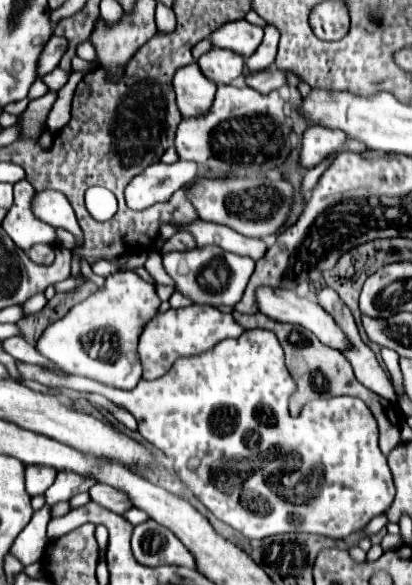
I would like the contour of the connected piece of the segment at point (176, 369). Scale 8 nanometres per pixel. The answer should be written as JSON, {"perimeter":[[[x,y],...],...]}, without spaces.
{"perimeter":[[[252,329],[252,331],[244,331],[238,339],[224,339],[218,345],[214,345],[210,351],[204,351],[196,357],[180,357],[172,369],[156,379],[156,381],[146,381],[142,379],[134,389],[130,391],[122,391],[122,389],[114,389],[96,381],[90,381],[86,377],[76,377],[76,375],[68,375],[68,377],[60,377],[54,371],[48,371],[44,367],[38,365],[26,365],[16,361],[16,369],[24,379],[34,379],[38,383],[50,385],[50,387],[64,387],[64,389],[74,389],[74,391],[88,391],[88,393],[100,393],[104,397],[108,397],[110,401],[114,401],[116,405],[126,407],[138,421],[138,433],[152,443],[156,449],[160,449],[166,457],[170,457],[174,463],[174,471],[180,477],[180,481],[224,523],[228,523],[230,527],[234,527],[236,531],[240,531],[246,539],[264,539],[264,537],[272,537],[272,535],[280,535],[280,533],[314,533],[314,535],[324,535],[324,537],[332,537],[332,539],[346,539],[350,533],[356,533],[360,529],[364,529],[370,519],[386,513],[394,501],[396,495],[396,487],[392,481],[392,473],[388,469],[386,457],[382,455],[380,447],[378,447],[378,425],[374,415],[370,413],[370,409],[364,405],[362,399],[358,397],[332,397],[332,399],[318,399],[318,401],[310,401],[304,405],[302,413],[298,417],[292,417],[288,411],[288,399],[294,391],[294,383],[292,377],[284,365],[284,351],[278,343],[278,339],[274,337],[274,333],[266,331],[266,329]]]}

